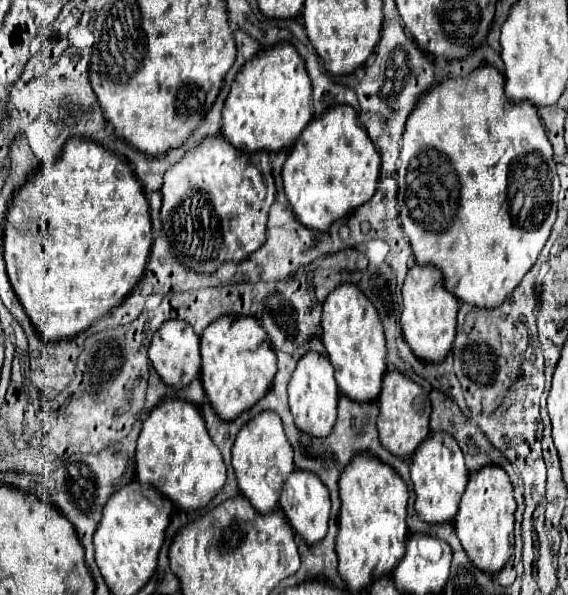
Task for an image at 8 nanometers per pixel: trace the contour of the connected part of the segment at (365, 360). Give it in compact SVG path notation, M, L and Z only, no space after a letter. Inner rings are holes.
M339 285L323 305L323 345L335 367L335 379L343 395L357 403L369 403L381 393L383 375L387 369L387 345L377 309L365 293L353 285Z

